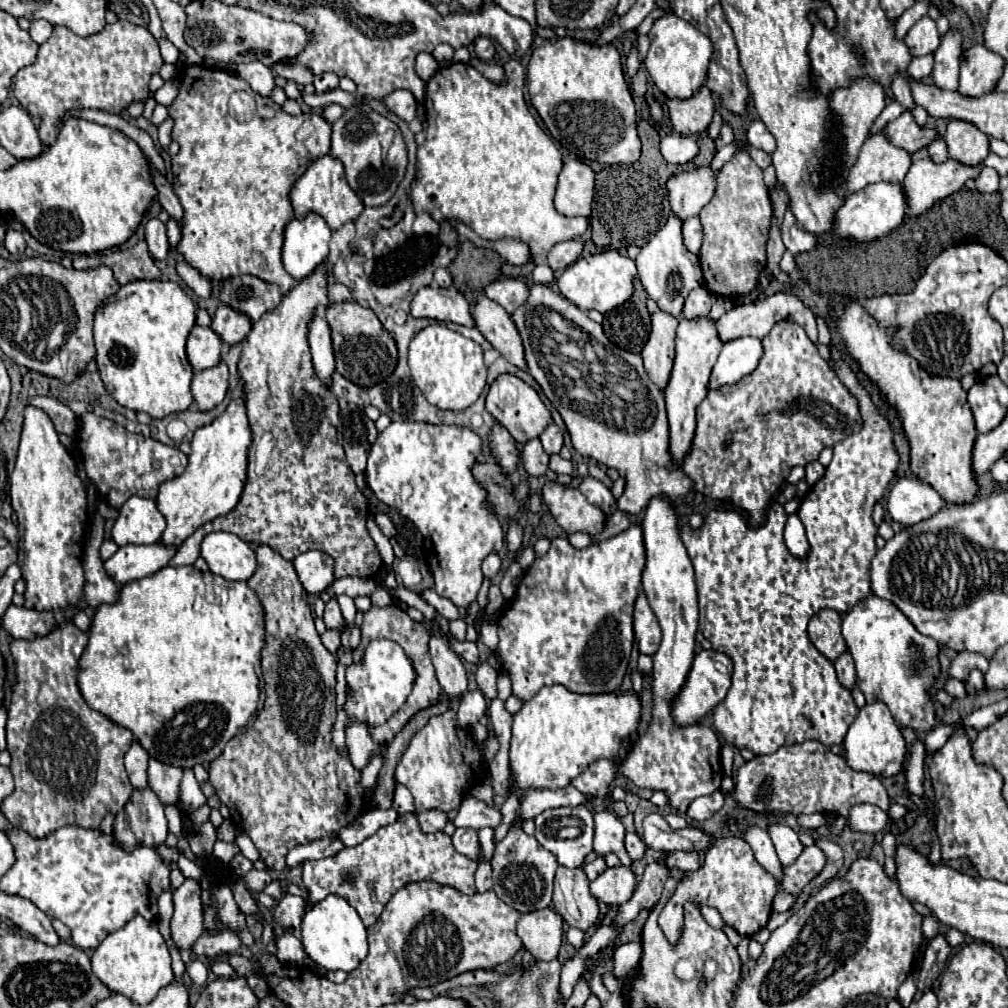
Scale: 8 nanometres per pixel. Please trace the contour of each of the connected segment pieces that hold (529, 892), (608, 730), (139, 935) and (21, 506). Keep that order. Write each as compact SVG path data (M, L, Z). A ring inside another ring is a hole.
M511 827L507 837L497 843L491 865L493 865L493 891L503 903L511 905L521 913L545 909L551 905L553 877L559 867L557 857L551 851L543 849L539 841L527 835L521 827Z
M563 685L543 687L531 701L523 703L521 711L513 715L513 737L509 749L509 769L511 779L517 785L519 797L525 795L527 789L559 789L569 785L583 769L587 769L593 761L605 757L611 759L619 753L621 741L635 735L641 721L641 701L633 691L617 691L617 693L599 693L599 695L579 695L569 691Z
M137 915L127 925L105 937L105 941L95 949L91 957L91 965L93 965L93 973L113 993L123 993L137 1005L151 1003L165 985L175 981L171 969L171 955L163 935L157 929L157 923L147 921L141 915Z
M27 405L25 407L25 421L23 421L23 431L21 431L21 443L19 443L19 455L17 455L17 461L10 474L10 490L9 496L11 497L11 503L13 503L13 509L17 511L19 515L19 565L21 565L21 571L23 571L23 579L27 583L27 589L25 589L25 607L35 607L35 609L61 609L61 607L69 607L73 603L77 603L81 599L81 593L83 593L83 567L81 567L81 553L83 553L83 533L85 533L85 521L87 521L87 495L85 495L85 487L77 475L77 469L75 469L75 461L71 459L71 455L65 451L65 447L61 445L59 441L59 435L55 431L55 425L53 421L49 419L49 415L39 409L39 407L33 407L33 405Z

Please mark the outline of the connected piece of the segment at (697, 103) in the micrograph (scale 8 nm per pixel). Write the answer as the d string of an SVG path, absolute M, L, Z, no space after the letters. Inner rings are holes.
M705 85L693 97L683 101L665 99L665 105L669 109L669 119L673 129L685 137L697 137L705 133L715 113L713 95Z

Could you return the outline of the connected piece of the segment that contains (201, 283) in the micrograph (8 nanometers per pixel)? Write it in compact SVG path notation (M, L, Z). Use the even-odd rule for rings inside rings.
M171 251L171 257L175 259L175 265L177 265L177 273L179 273L179 277L201 297L201 299L207 299L207 297L211 297L211 293L213 293L213 287L211 287L211 281L209 279L205 279L205 277L201 277L193 267L189 267L185 261L183 261L183 257L181 255L177 255L175 251Z

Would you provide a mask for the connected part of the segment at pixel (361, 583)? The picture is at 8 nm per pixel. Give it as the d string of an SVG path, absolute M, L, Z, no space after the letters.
M343 577L333 583L333 593L335 595L371 595L377 589L377 583L373 579L359 579L359 577Z

